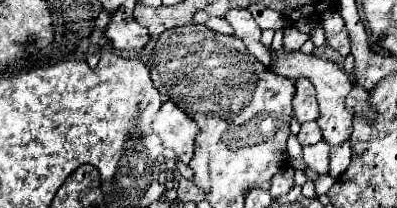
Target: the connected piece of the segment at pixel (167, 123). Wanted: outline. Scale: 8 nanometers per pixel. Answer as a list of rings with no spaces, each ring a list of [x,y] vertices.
[[[167,101],[157,113],[155,129],[163,139],[163,145],[173,149],[183,163],[189,163],[193,157],[195,137],[199,135],[199,125],[175,103]]]

